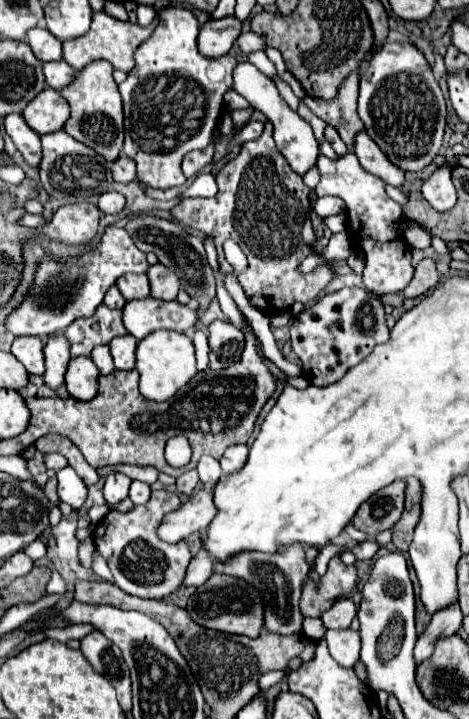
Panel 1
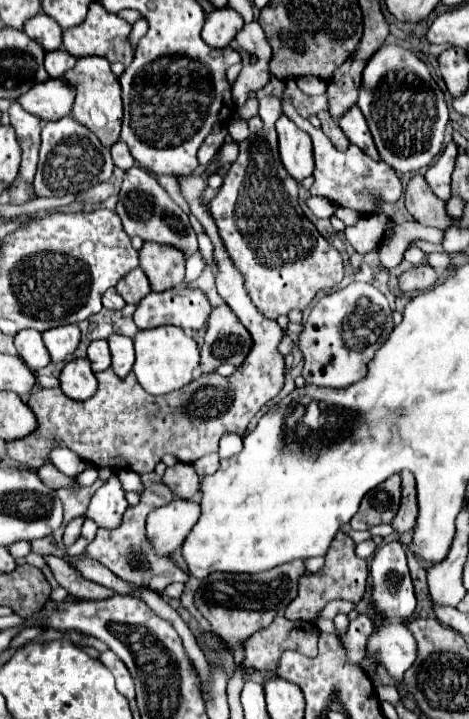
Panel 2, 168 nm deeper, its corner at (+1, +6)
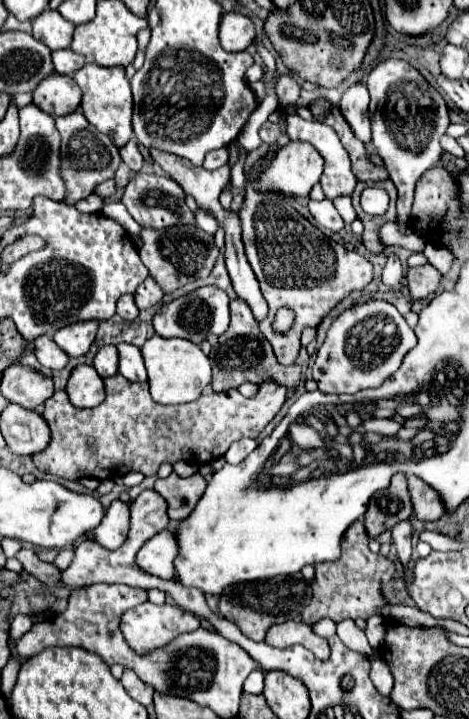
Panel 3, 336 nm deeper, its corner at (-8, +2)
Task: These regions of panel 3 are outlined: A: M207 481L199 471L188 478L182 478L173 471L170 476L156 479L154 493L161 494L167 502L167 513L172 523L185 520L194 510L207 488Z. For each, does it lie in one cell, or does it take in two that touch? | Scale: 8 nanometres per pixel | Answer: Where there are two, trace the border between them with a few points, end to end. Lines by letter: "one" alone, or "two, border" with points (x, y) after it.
A: one

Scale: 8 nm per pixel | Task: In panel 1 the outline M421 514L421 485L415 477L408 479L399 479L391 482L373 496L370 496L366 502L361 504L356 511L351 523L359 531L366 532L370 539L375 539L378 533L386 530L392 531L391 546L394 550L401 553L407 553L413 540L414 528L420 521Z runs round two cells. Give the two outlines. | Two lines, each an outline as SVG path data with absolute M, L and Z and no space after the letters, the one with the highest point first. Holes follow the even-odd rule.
M415 477L405 479L405 503L402 517L391 528L391 546L394 550L407 553L413 540L414 528L420 521L421 514L421 485Z
M399 479L391 482L390 485L385 486L385 488L376 492L373 496L370 496L370 498L368 498L366 502L363 502L356 511L356 514L351 521L354 528L366 532L368 537L373 540L378 533L391 530L391 528L394 527L394 524L397 524L400 517L402 517L405 503L405 489L405 479Z

